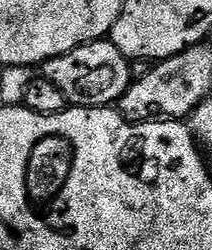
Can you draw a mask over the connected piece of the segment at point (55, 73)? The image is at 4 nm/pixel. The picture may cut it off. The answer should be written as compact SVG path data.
M108 39L90 41L76 47L59 57L43 61L40 66L41 76L47 77L60 91L64 91L71 106L84 109L101 109L113 106L128 91L132 80L130 74L132 62L124 56Z

